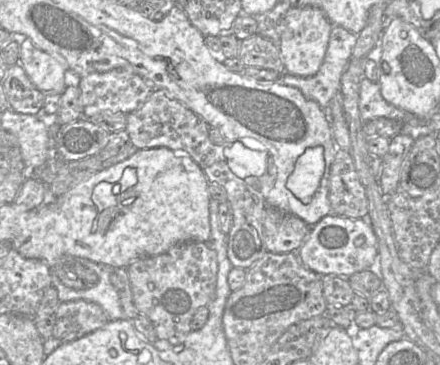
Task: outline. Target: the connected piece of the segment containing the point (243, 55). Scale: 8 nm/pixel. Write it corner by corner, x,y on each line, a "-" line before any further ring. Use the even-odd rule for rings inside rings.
259,34
241,40
238,58
246,67
271,69
285,73
279,49

